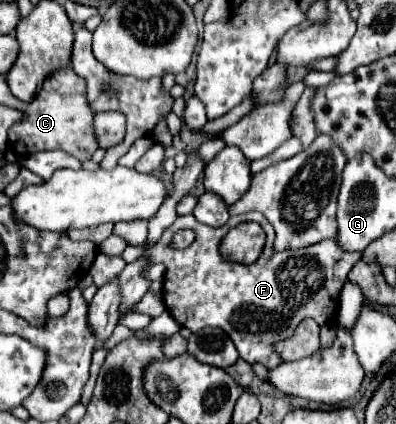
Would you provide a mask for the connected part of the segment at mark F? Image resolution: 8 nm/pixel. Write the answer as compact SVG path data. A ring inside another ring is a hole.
M257 211L231 217L223 227L217 229L199 223L193 215L185 215L177 217L165 235L153 243L153 247L149 247L149 243L137 247L129 245L121 257L127 263L133 263L141 257L147 257L149 261L163 261L163 301L171 317L193 333L203 327L221 327L235 343L241 359L245 359L249 365L261 363L269 369L283 363L275 349L277 339L285 339L285 335L289 335L289 331L293 331L301 319L311 317L317 319L319 327L325 327L329 319L337 317L343 283L347 281L353 263L361 259L361 253L345 253L333 239L297 251L275 253L273 237L275 233L271 223ZM243 221L263 225L267 235L263 253L251 265L227 261L219 251L221 239ZM179 229L193 229L197 233L195 243L189 249L169 249L171 237Z

